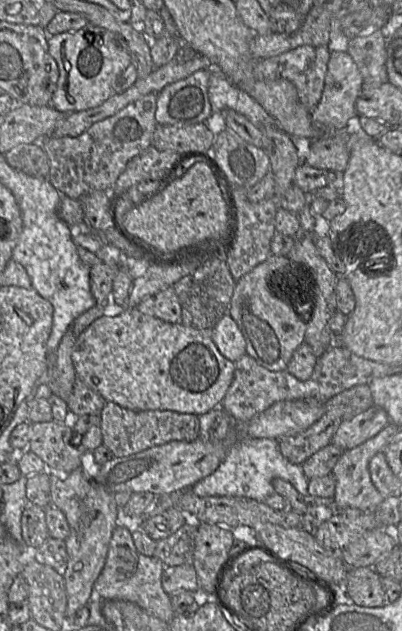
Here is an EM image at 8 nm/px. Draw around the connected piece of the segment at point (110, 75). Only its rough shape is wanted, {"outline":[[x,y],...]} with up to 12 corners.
{"outline":[[92,24],[49,35],[59,69],[50,105],[64,114],[115,95],[131,64]]}

